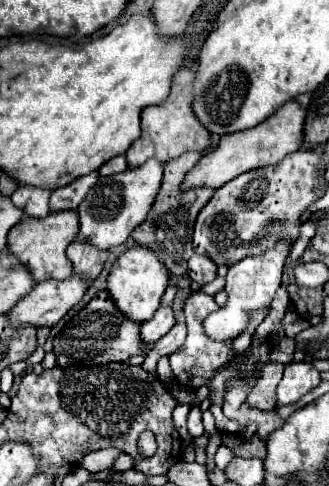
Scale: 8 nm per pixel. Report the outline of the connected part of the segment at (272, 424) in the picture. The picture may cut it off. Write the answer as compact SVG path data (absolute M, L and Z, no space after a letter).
M250 409L250 425L252 423L256 423L256 433L254 435L258 435L262 441L266 441L266 437L284 423L284 419L276 413L276 409L272 409L272 411Z

